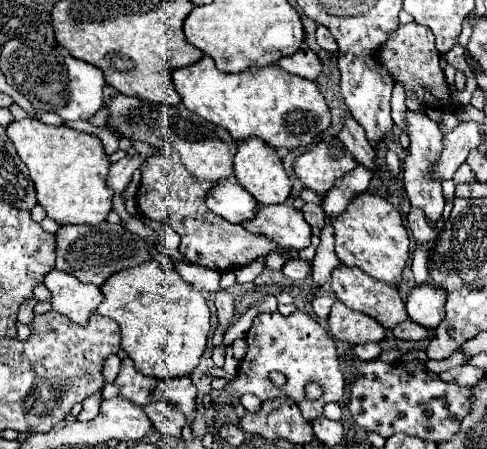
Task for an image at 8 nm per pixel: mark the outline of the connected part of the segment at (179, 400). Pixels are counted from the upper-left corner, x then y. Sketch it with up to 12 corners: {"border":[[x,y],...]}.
{"border":[[123,358],[115,384],[139,406],[167,400],[185,416],[195,410],[195,386],[149,380]]}

